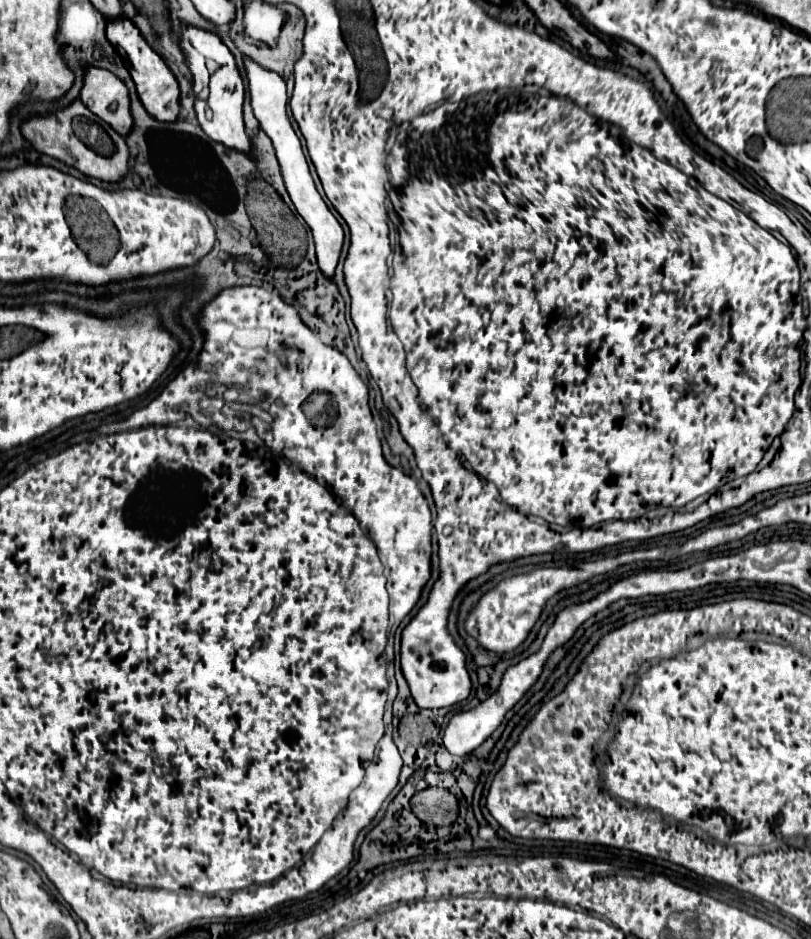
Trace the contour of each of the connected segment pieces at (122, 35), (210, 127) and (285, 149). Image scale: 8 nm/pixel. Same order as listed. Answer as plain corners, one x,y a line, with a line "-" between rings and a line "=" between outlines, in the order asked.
128,18
108,20
108,30
106,32
108,32
110,44
124,56
126,66
128,66
134,82
136,82
138,96
140,96
144,108
148,110
148,114
152,118
162,120
162,122
176,122
178,114
180,114
180,88
178,88
176,76
166,66
166,62
146,44
140,30
=
188,26
182,32
180,46
186,54
188,68
194,76
194,108
196,116
200,120
202,130
214,140
220,142
222,146
228,146
230,150
244,152
248,154
252,150
252,140
246,134
244,120
242,120
242,102
244,102
244,82
242,76
236,68
234,56
230,50
222,44
222,40
216,34
210,34
206,30
=
244,56
244,68
246,68
246,78
248,78
248,88
250,88
250,100
252,100
252,110
256,120
260,122
262,130
270,136
274,148
276,148
276,156
278,156
278,164
282,168
282,176
284,176
284,184
286,190
290,194
290,200
296,208
296,212
304,218
304,222
310,226
312,236
314,236
314,244
316,244
316,258
318,258
318,266
322,270
322,274
326,278
334,278
334,270
342,252
342,242
344,242
344,232
342,226
338,224
338,220
330,214
326,202
322,200
322,196
318,194
310,170
308,170
308,162
302,154
302,146
298,136
294,134
288,114
286,114
286,106
288,106
288,96
286,96
286,82
282,80
280,74
256,64
254,60

